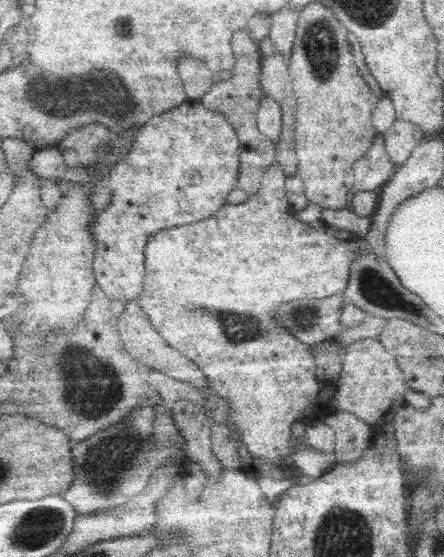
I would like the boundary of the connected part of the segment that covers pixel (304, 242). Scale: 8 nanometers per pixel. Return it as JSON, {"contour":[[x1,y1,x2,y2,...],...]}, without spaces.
{"contour":[[274,161,264,173,258,192,250,195,246,202,238,204,224,205,219,212,212,214,205,220,186,224,182,226,173,226,157,232,150,236,145,248,145,277,144,290,140,293,138,300,142,310,148,314,150,323,154,328,166,338,166,342,172,347,182,348,182,352,186,352,186,357,194,361,202,373,206,375,206,385,214,395,226,397,228,405,230,405,230,414,232,425,237,426,237,430,241,435,243,444,247,450,259,460,280,464,287,455,292,454,291,446,291,428,295,422,303,422,306,425,322,420,329,416,329,413,336,410,342,410,354,414,357,418,364,421,365,424,377,427,391,414,391,407,399,396,404,395,408,388,405,382,403,372,398,366,397,360,392,353,386,350,377,338,360,339,356,344,350,344,346,348,344,360,342,360,342,376,336,384,322,384,322,394,320,394,320,382,316,378,316,360,314,360,314,348,302,344,296,336,288,334,288,330,284,330,278,322,272,320,272,312,292,300,302,300,302,298,328,298,336,292,342,292,348,286,348,278,350,278,350,268,354,262,354,258,364,250,369,248,367,237,360,236,358,233,343,231,339,228,330,227,328,224,322,224,320,228,314,228,310,223,304,223,299,220,293,211,289,200,287,199,284,169,278,161]]}

